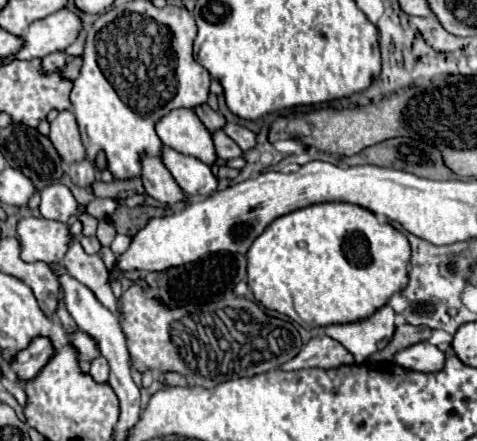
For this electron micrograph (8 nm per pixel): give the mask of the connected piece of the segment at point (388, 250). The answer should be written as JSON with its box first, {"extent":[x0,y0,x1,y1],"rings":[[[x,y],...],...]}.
{"extent":[248,203,410,329],"rings":[[[324,203],[278,217],[248,251],[248,287],[266,309],[288,315],[304,329],[336,323],[356,323],[384,307],[388,299],[408,285],[410,243],[388,221],[352,203]]]}

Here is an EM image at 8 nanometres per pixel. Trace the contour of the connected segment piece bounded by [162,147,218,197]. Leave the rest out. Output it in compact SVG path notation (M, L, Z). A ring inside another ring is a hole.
M164 147L162 161L184 193L198 195L198 197L210 197L212 193L216 193L218 177L200 159L182 155L170 147Z

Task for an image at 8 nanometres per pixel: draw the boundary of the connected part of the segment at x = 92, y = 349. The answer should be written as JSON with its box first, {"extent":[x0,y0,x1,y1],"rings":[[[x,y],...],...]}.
{"extent":[70,329,102,363],"rings":[[[80,329],[70,335],[70,343],[78,353],[78,363],[84,363],[84,361],[92,363],[94,359],[98,359],[102,355],[98,349],[98,341]]]}

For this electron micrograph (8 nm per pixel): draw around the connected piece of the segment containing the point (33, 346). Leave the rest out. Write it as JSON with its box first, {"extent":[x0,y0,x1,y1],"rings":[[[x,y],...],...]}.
{"extent":[4,337,54,383],"rings":[[[34,337],[28,347],[16,351],[16,355],[10,361],[4,361],[6,369],[12,371],[16,375],[16,379],[20,383],[24,381],[32,381],[42,367],[52,359],[54,355],[54,347],[52,341],[48,337]]]}

